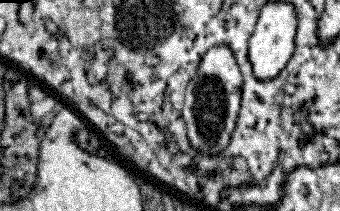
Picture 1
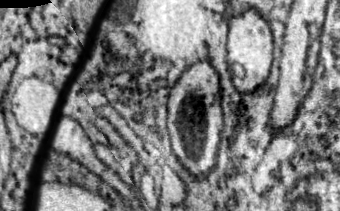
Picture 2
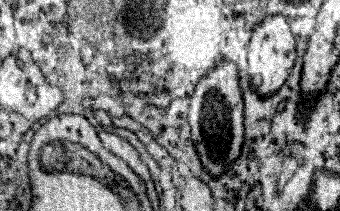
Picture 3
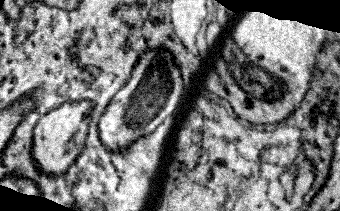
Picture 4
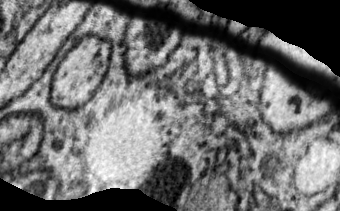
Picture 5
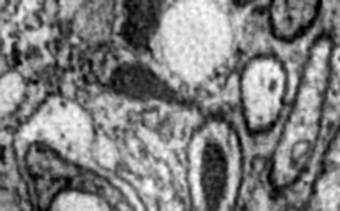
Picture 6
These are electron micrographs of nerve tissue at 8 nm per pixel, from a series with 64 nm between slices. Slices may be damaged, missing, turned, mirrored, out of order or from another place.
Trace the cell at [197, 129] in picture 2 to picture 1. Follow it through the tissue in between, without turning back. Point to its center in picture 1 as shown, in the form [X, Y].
[212, 103]

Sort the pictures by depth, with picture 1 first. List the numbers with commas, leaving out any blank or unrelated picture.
1, 4, 3, 2, 5, 6

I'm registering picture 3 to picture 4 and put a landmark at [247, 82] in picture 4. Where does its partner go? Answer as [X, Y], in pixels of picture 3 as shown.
[84, 151]

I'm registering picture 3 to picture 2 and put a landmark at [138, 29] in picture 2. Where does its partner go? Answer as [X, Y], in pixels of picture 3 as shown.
[161, 46]

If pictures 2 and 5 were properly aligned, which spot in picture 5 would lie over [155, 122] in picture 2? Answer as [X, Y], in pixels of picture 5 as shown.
[184, 54]

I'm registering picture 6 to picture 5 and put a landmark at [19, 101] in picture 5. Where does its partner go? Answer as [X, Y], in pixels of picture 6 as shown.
[309, 30]

